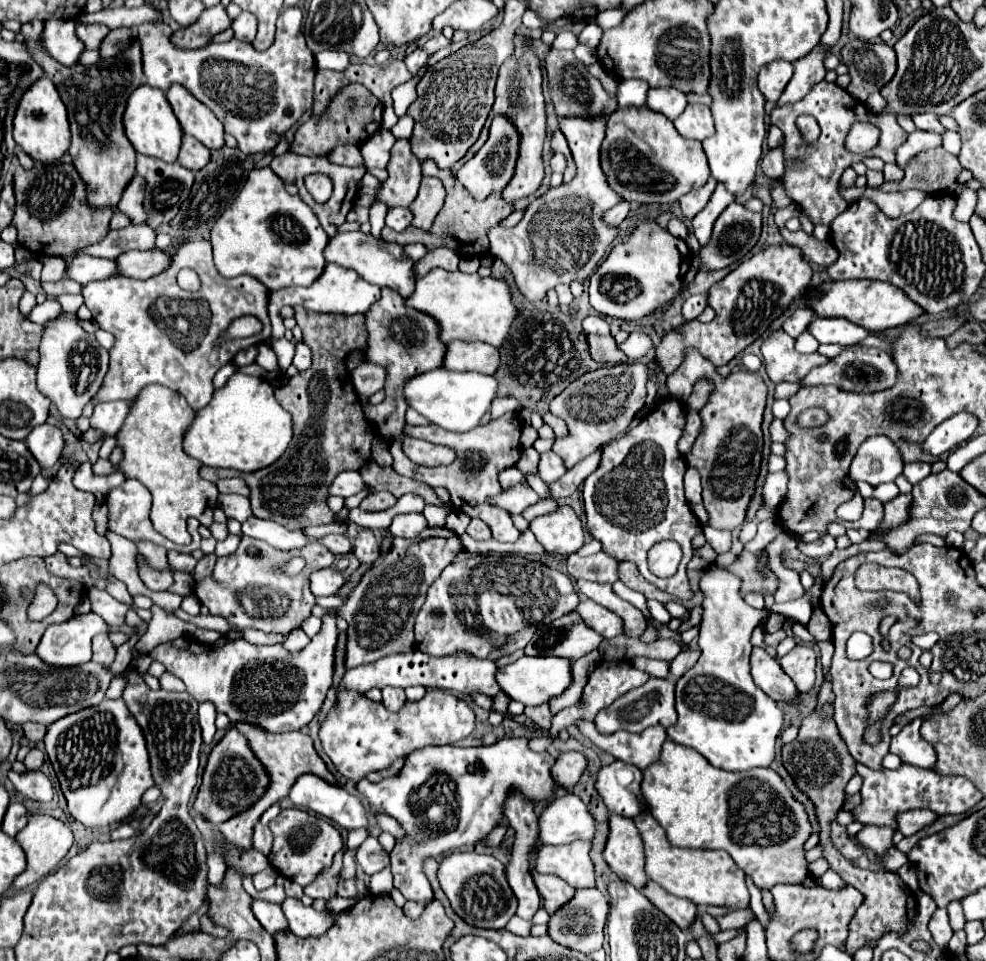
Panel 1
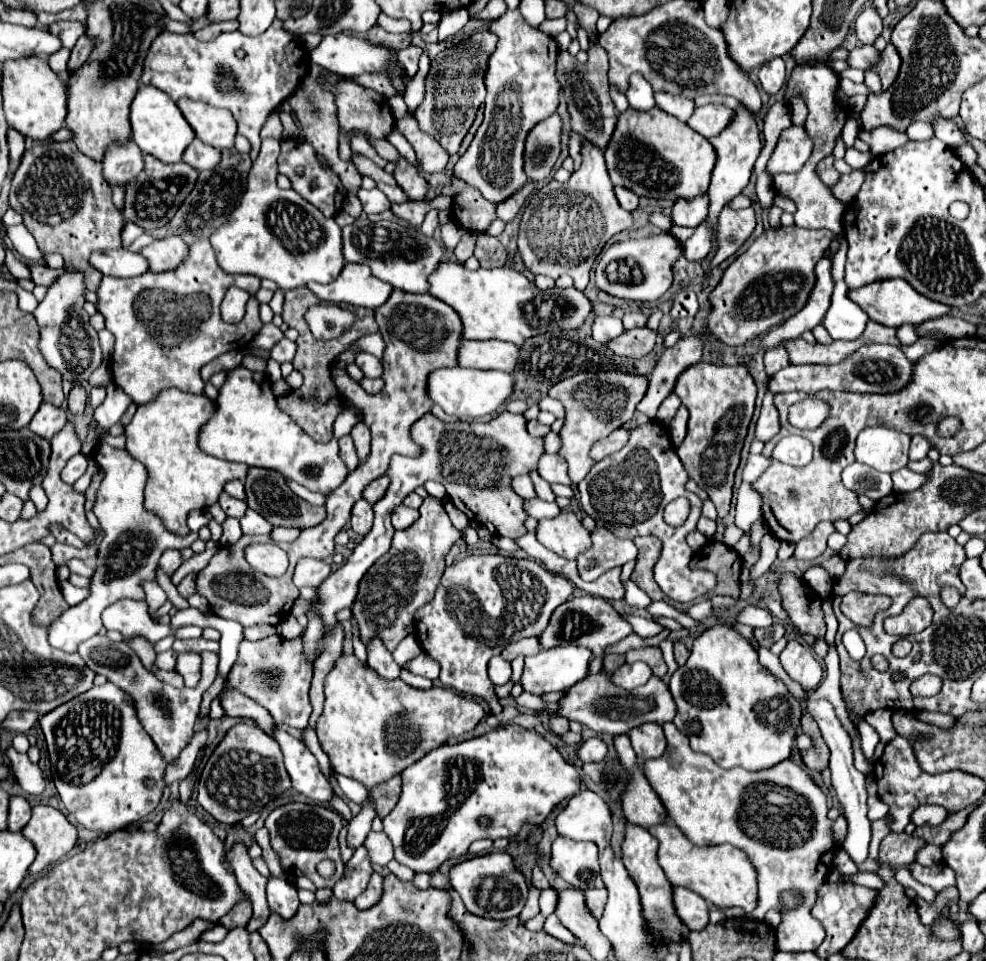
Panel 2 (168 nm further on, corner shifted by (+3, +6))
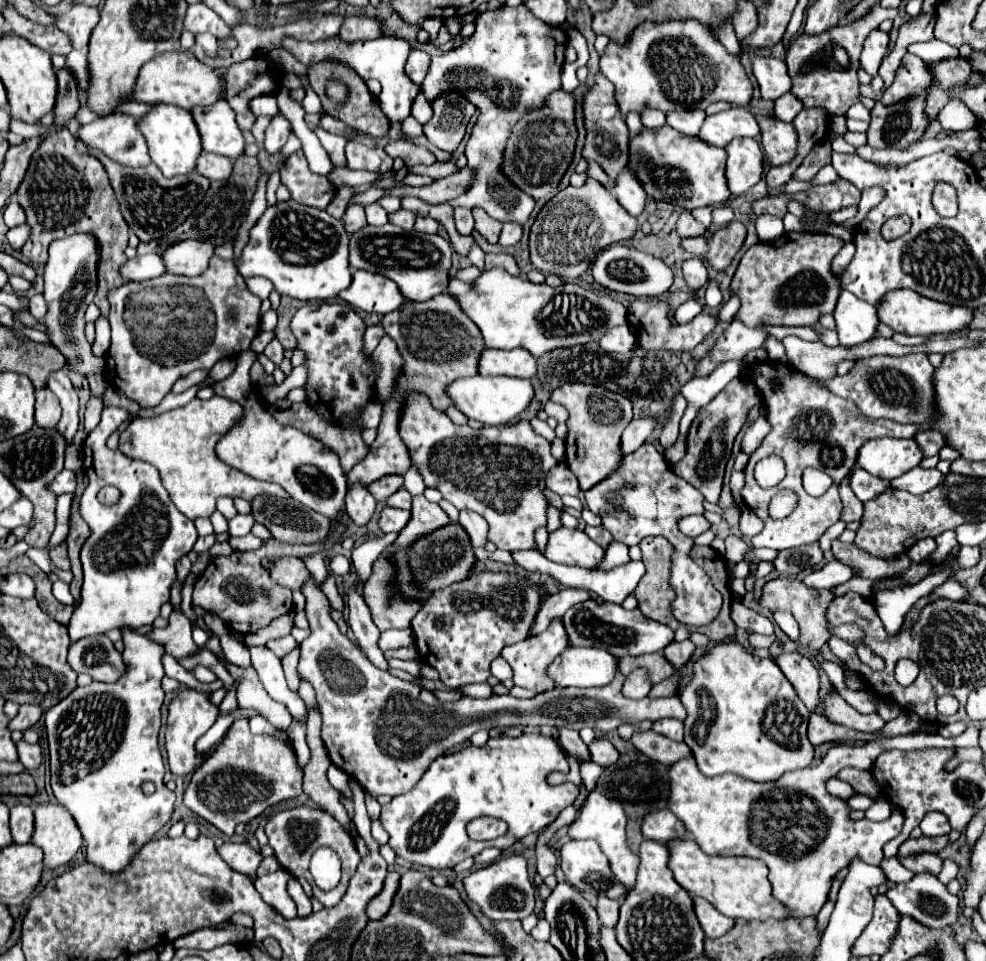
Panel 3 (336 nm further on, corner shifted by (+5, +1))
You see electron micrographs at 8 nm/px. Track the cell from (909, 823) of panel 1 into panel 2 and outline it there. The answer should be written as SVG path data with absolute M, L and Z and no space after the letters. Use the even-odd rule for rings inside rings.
M921 805L913 811L911 815L911 823L913 825L939 825L943 819L947 817L947 811L939 805Z

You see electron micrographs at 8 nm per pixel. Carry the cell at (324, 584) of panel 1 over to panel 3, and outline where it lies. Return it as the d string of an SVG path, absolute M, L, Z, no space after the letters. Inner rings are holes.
M283 556L277 560L263 558L261 566L269 572L273 582L277 582L289 590L299 590L301 582L305 582L305 574L309 574L305 570L305 564L293 556Z

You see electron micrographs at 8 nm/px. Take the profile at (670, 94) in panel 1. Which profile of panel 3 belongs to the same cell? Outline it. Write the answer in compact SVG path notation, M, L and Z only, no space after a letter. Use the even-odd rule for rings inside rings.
M675 110L673 114L667 114L667 124L681 134L697 136L705 122L705 116L707 114L703 110Z

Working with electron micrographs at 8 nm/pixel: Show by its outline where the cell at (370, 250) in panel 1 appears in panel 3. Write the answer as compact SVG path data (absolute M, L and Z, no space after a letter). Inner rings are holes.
M385 224L385 226L379 226L379 228L365 226L357 234L351 234L351 244L349 244L349 264L351 264L351 268L377 272L377 274L383 274L383 276L391 278L393 282L397 282L397 286L405 294L405 298L415 300L415 302L429 300L429 298L447 290L451 254L453 254L451 244L445 238L441 238L439 234L417 234L415 230L403 230L403 228L393 226L393 224Z

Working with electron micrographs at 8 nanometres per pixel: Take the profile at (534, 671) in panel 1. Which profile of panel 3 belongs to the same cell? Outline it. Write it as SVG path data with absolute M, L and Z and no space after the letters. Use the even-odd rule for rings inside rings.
M573 646L549 666L557 686L607 686L617 674L617 658L603 648Z

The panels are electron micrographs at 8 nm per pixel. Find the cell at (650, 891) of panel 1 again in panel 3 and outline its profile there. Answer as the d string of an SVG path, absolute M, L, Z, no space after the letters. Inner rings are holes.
M695 896L695 910L697 910L697 918L707 934L707 938L719 938L723 934L727 934L733 926L735 926L735 920L729 918L729 916L723 916L713 904L709 904L707 900Z

